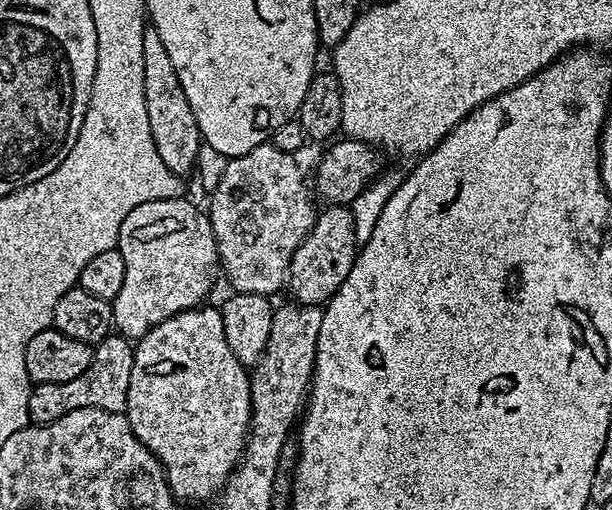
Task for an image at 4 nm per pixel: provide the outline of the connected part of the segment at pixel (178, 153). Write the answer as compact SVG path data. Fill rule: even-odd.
M152 25L146 26L143 33L143 101L147 101L147 121L151 125L151 141L155 141L155 149L159 157L163 157L163 165L171 169L171 173L185 177L197 163L197 154L203 151L201 130L195 121L195 113L191 113L191 105L187 105L187 95L179 85L179 75L175 73L175 65L171 65L171 57L167 49L163 49L163 41L159 41L159 33L155 33Z

